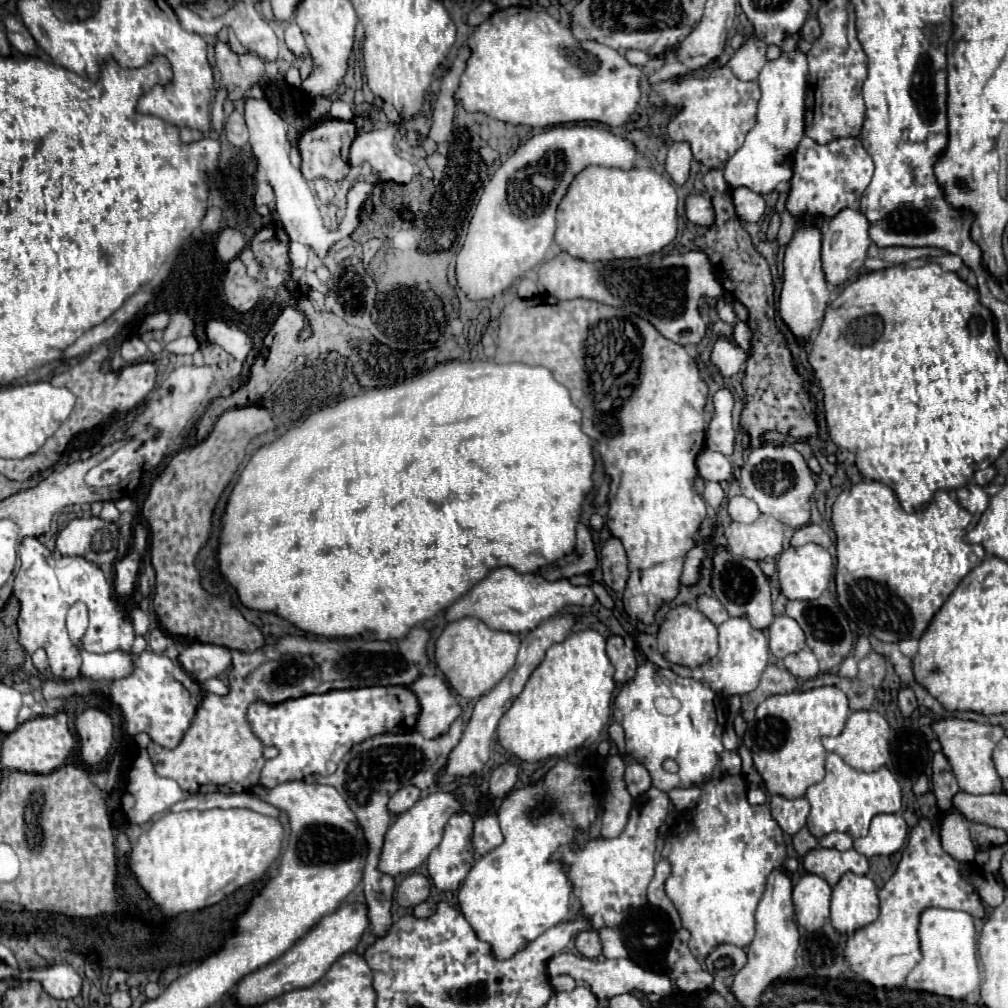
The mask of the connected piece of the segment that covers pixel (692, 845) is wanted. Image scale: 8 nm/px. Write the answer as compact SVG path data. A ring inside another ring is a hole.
M724 775L720 779L712 779L708 783L702 785L702 799L698 801L698 805L690 811L684 811L682 815L676 817L676 821L670 825L670 829L666 831L664 835L664 849L662 849L662 857L668 859L668 863L672 865L672 873L670 877L666 879L666 895L668 899L674 903L674 907L678 909L680 913L680 919L682 919L682 925L690 931L690 941L688 941L688 947L692 951L692 955L696 959L706 959L716 945L720 943L732 943L732 945L738 945L738 947L746 947L745 952L747 955L748 963L748 947L750 947L750 941L754 939L754 913L756 913L756 907L758 907L758 901L762 899L764 895L764 887L766 887L766 879L768 875L774 871L774 869L780 869L786 861L786 845L784 845L784 837L782 837L782 829L778 827L778 823L772 819L770 815L770 807L768 805L750 805L748 799L746 799L746 783L740 775Z

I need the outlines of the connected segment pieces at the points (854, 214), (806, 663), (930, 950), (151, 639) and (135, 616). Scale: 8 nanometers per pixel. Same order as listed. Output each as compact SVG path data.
M846 207L838 211L832 219L828 219L822 231L822 265L826 281L832 285L840 285L850 279L864 265L870 243L872 241L868 235L868 219L858 209Z
M802 649L800 653L788 655L784 659L784 665L794 677L800 679L812 679L818 675L818 661L810 649Z
M930 907L920 917L920 945L922 961L908 973L906 987L914 991L928 991L942 997L964 999L980 985L980 970L984 965L976 943L976 929L972 915L952 909Z
M158 627L150 629L150 633L148 633L148 647L154 653L164 653L166 645L168 645L168 635L162 629L158 629Z
M136 607L134 611L130 611L130 619L132 619L136 635L146 635L148 633L148 615L144 611L140 611Z

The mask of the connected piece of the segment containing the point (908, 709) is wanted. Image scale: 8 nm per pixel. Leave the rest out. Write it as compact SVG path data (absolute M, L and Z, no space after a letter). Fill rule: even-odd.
M904 687L904 689L898 693L898 707L900 707L902 717L910 717L910 715L916 711L918 701L916 701L916 697L914 697L914 693L912 693L910 687Z

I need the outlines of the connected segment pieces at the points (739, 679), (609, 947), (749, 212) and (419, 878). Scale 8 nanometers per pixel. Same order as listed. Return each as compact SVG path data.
M732 617L718 627L718 655L708 663L692 669L692 677L720 695L744 695L758 687L760 675L768 665L768 639L762 631L756 631L748 619Z
M604 927L604 929L600 931L600 939L602 939L602 945L604 945L602 955L604 955L606 959L618 959L618 957L630 959L630 955L628 955L628 951L626 951L626 947L624 947L618 931L614 931L614 929L610 929L610 927Z
M748 187L734 189L734 207L740 219L758 221L764 215L764 199L762 195L750 191Z
M420 873L408 875L396 889L396 901L402 907L414 907L414 905L426 901L428 895L430 895L430 881L428 881L428 877L420 875Z

